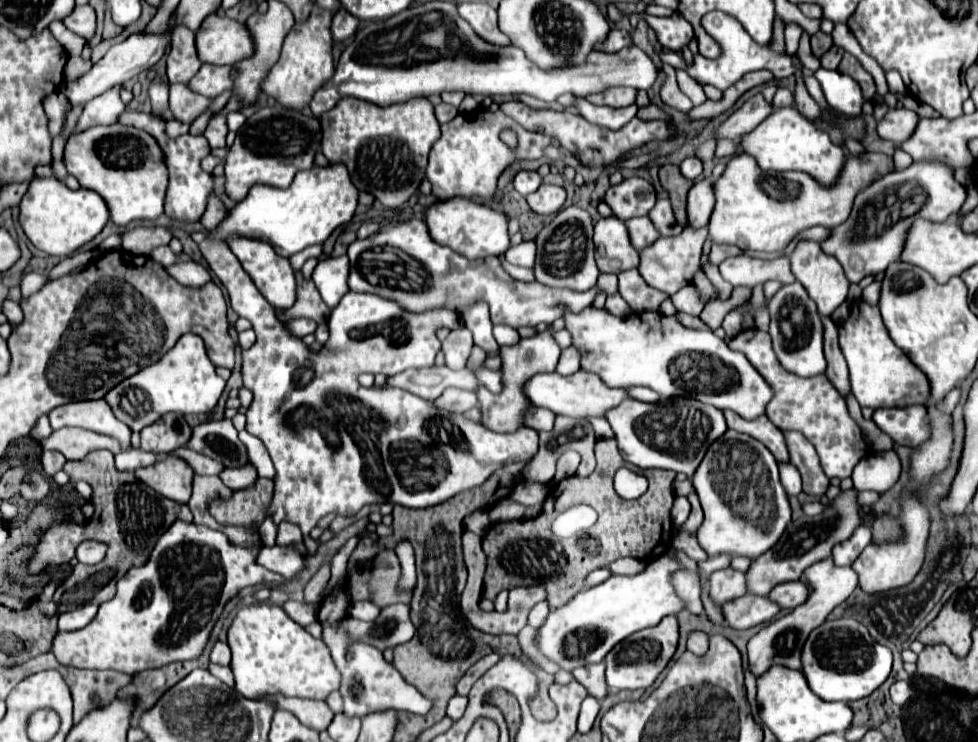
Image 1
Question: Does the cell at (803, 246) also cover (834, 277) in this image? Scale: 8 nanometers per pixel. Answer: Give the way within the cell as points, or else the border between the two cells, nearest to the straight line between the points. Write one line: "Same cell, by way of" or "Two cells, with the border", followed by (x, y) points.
Same cell, by way of (833, 278)

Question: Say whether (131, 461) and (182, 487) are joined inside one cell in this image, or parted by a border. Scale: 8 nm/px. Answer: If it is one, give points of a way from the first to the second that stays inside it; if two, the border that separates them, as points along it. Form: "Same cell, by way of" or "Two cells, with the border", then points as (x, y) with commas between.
Two cells, with the border (135, 474), (136, 469), (150, 468), (152, 465), (155, 465), (160, 460), (160, 457)

